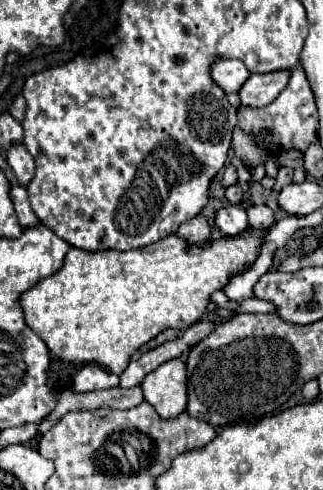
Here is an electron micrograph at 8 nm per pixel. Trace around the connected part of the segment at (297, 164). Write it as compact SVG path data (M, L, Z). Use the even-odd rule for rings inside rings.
M296 149L283 150L278 155L281 166L293 168L295 174L295 182L305 180L307 172L303 168L304 154Z

